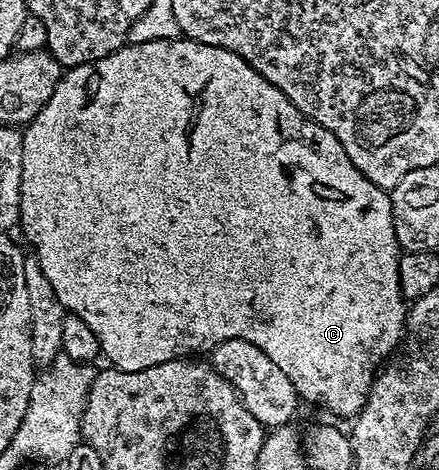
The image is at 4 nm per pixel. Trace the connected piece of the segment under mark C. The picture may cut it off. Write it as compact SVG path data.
M179 38L177 40L157 40L156 42L144 42L143 44L127 43L121 48L117 48L112 54L100 58L91 64L81 64L75 68L65 69L62 73L62 80L52 90L52 98L36 114L36 118L31 124L25 125L22 132L22 145L24 146L24 170L22 171L22 181L20 182L20 232L26 235L26 240L31 244L32 254L38 259L40 270L44 270L44 278L52 282L52 290L56 290L56 298L60 306L66 309L71 316L82 316L84 322L88 322L88 327L102 347L101 355L107 356L109 363L113 367L124 370L125 372L135 372L136 370L148 370L148 366L160 366L160 362L172 362L183 358L193 357L195 354L209 353L214 345L224 342L225 340L243 340L252 342L276 366L280 366L284 378L292 382L292 386L298 391L299 397L310 404L319 404L322 408L327 408L334 416L347 416L353 418L361 412L366 404L366 399L370 393L370 387L374 381L376 373L383 367L384 361L403 343L404 333L406 331L406 317L408 315L408 301L402 295L400 286L400 274L398 273L398 259L400 249L396 242L396 230L394 229L394 219L392 218L392 202L390 193L385 188L376 186L352 166L352 158L340 146L336 134L324 130L315 120L309 120L282 91L268 78L264 78L244 58L232 54L223 48L201 44L195 40Z

